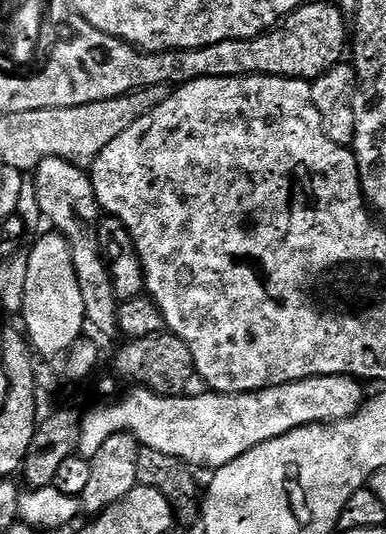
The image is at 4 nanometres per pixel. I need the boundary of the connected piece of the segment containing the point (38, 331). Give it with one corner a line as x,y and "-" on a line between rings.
50,232
32,247
31,254
25,258
27,270
25,271
21,325
27,334
27,340
31,343
31,348
40,358
59,356
62,358
73,347
74,341
84,336
87,316
85,315
85,298
81,295
81,283
77,281
71,247
62,233

